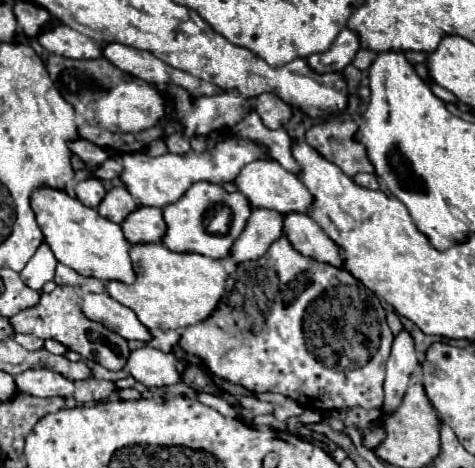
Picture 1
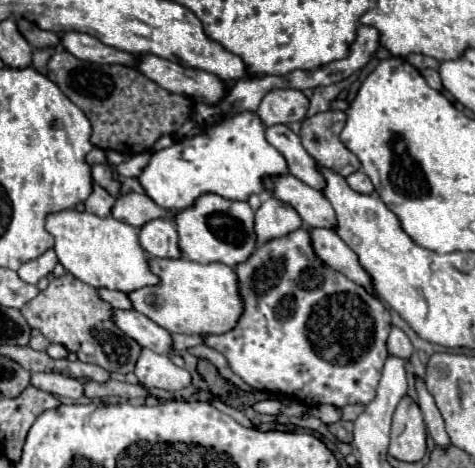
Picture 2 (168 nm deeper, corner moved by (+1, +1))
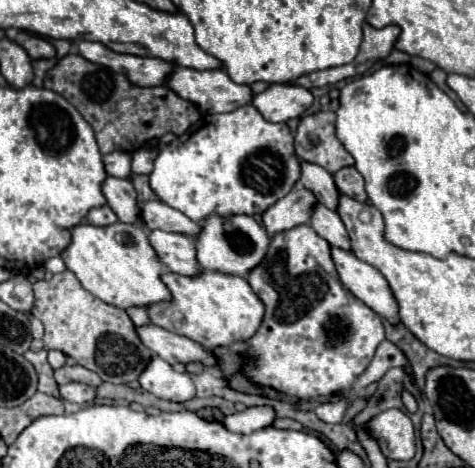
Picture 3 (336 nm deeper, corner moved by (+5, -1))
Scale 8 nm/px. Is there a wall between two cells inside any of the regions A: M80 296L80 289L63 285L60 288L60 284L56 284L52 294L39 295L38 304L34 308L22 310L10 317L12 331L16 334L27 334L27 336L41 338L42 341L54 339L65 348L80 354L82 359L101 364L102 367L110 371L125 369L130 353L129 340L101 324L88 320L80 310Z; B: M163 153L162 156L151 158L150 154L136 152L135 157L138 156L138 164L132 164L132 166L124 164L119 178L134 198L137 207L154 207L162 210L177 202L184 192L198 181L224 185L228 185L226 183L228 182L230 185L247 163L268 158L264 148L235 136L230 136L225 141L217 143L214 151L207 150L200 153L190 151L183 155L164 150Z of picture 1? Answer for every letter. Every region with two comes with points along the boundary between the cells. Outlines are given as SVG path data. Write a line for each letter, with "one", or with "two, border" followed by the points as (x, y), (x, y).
A: one
B: one

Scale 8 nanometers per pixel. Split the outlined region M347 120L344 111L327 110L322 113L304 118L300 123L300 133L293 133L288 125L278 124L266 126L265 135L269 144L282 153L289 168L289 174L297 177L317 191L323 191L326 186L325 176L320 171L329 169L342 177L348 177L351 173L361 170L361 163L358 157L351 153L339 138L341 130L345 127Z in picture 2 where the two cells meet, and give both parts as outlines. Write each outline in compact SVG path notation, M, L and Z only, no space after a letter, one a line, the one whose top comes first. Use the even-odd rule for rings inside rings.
M340 110L315 113L302 120L298 136L307 154L318 163L318 168L329 169L347 178L361 170L361 163L339 138L346 120L346 113Z
M288 125L266 126L265 135L268 143L287 160L290 175L297 177L312 189L321 192L325 189L325 176L318 168L318 163L307 154L300 136L293 133Z

